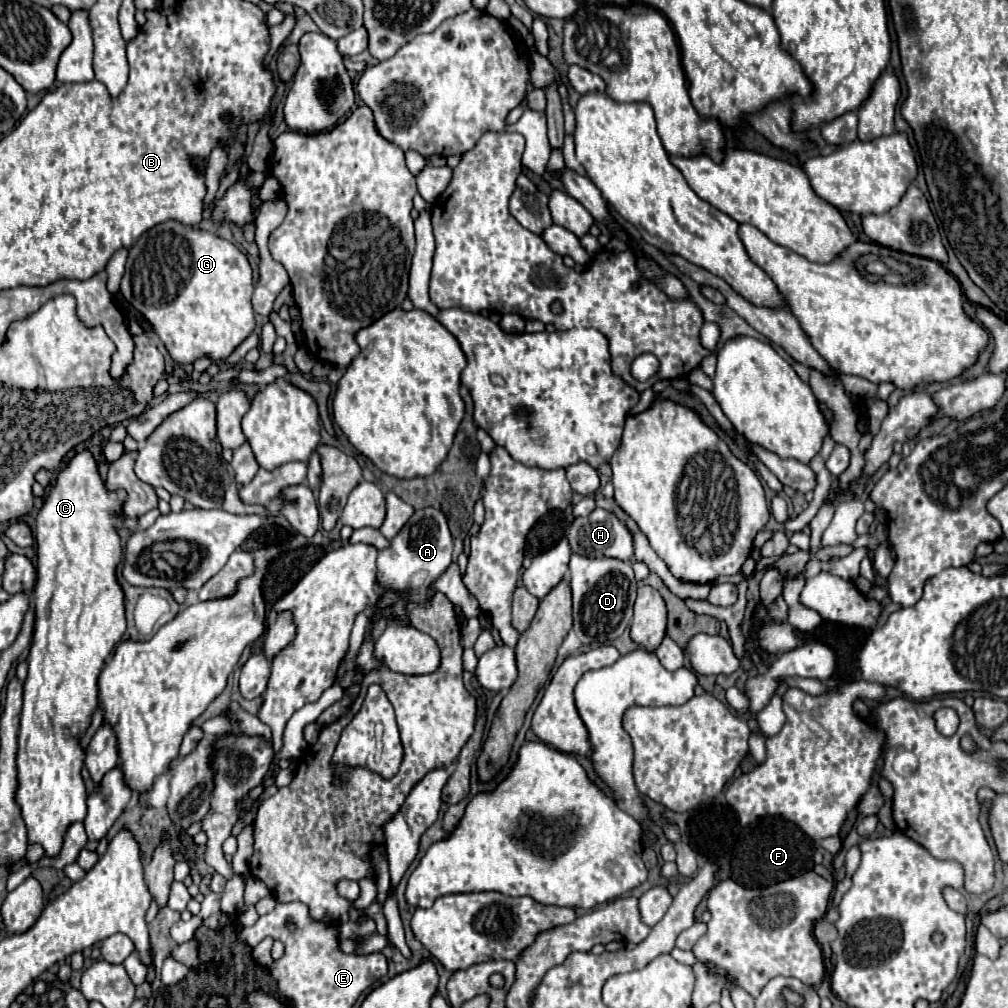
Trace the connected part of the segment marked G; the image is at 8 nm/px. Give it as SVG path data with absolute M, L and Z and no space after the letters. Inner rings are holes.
M166 221L146 231L130 249L126 271L120 283L124 299L138 309L154 327L176 363L194 363L198 357L208 355L212 359L228 357L254 329L252 309L252 269L244 253L230 241L196 227L188 227L180 221Z

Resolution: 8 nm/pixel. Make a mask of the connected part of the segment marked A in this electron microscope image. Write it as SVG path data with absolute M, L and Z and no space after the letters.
M426 507L414 511L402 531L390 541L390 547L378 555L378 581L384 589L410 591L410 601L424 601L432 595L428 585L440 577L452 563L452 535L442 511Z

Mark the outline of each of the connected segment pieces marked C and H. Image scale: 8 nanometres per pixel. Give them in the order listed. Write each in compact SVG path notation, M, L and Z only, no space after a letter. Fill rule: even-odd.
M84 449L56 475L36 517L38 579L32 601L36 619L18 731L16 803L20 805L28 827L28 841L40 843L46 855L58 855L66 827L86 817L86 789L80 775L86 753L80 745L80 737L90 727L92 715L98 707L98 675L116 641L120 641L126 631L124 591L116 579L116 567L122 561L122 543L116 529L122 519L122 515L118 515L118 503L122 503L122 495L106 491L106 483L98 471L98 461L90 449Z
M596 507L586 517L576 517L568 527L568 543L572 553L590 559L614 557L630 561L634 557L634 541L630 531L616 515Z

